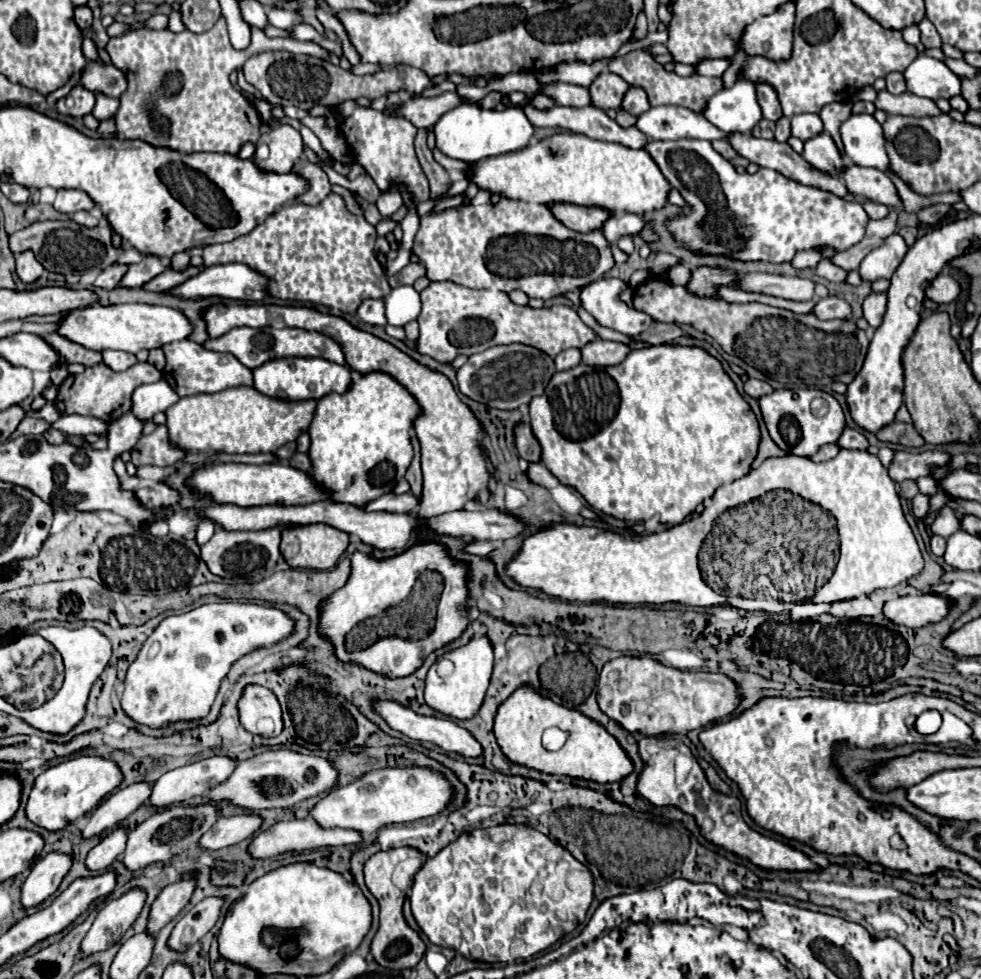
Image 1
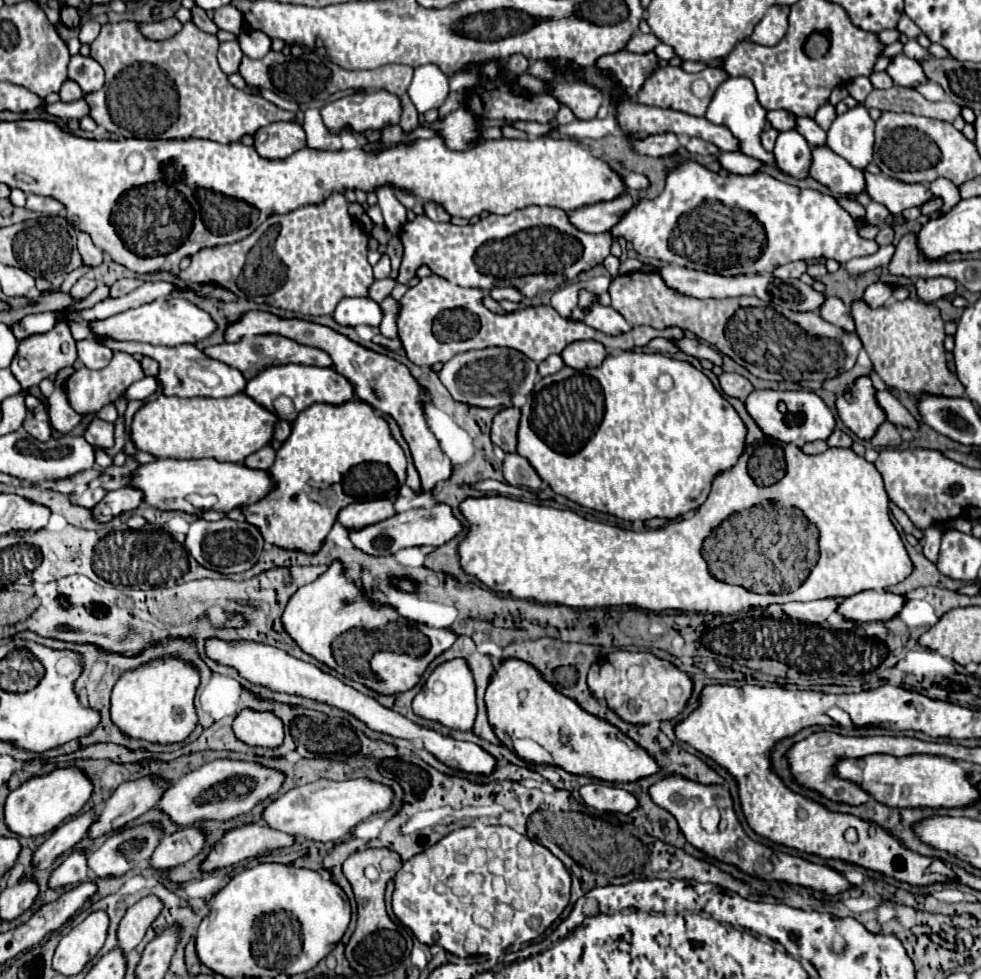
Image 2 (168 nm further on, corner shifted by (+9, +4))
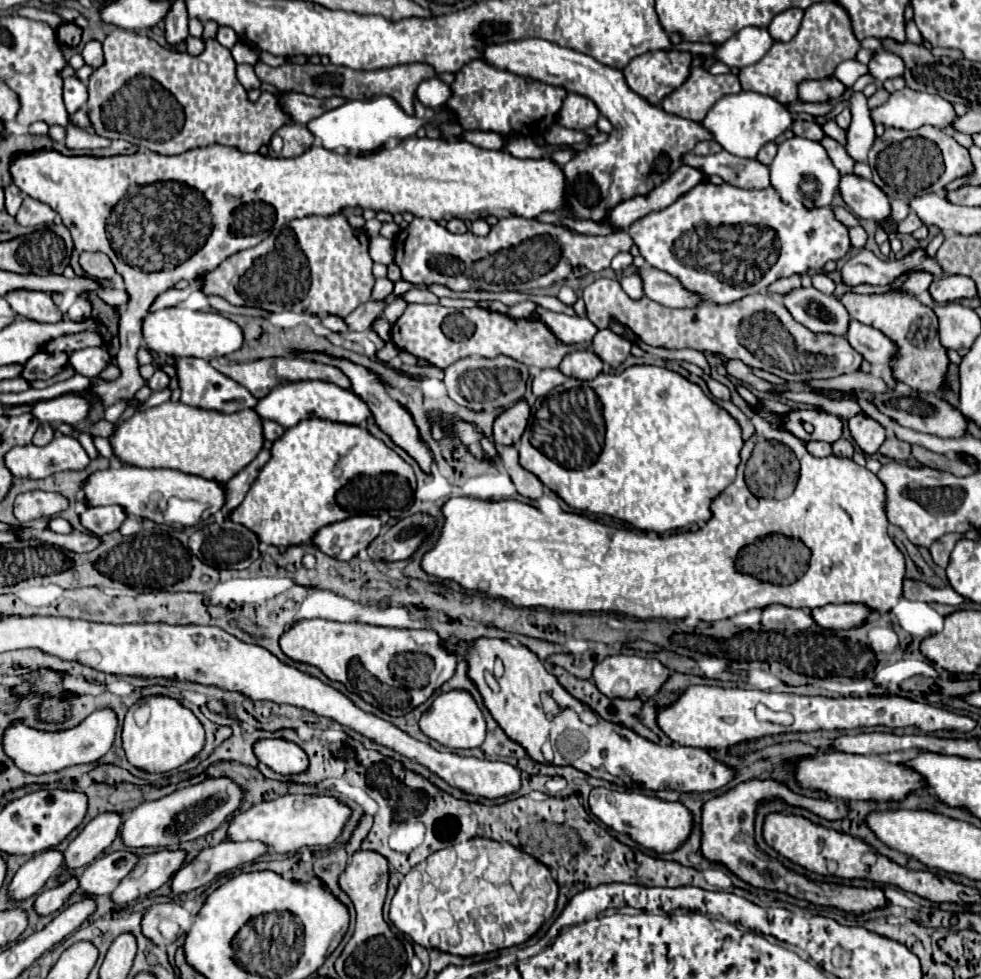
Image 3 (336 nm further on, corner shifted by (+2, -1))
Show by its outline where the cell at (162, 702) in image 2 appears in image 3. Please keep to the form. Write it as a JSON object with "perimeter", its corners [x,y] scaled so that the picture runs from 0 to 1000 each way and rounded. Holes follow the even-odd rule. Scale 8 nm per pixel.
{"perimeter":[[[153,711],[137,719],[126,735],[124,758],[130,778],[153,791],[167,791],[188,782],[208,764],[208,744],[202,733],[177,713]]]}

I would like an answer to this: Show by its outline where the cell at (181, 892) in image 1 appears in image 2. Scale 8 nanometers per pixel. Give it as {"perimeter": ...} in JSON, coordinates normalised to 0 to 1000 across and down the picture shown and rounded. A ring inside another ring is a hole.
{"perimeter":[[[150,914],[144,920],[140,920],[136,926],[129,928],[129,933],[121,945],[121,951],[119,951],[121,967],[127,973],[144,963],[148,951],[162,937],[164,928],[166,928],[166,920],[160,914]]]}

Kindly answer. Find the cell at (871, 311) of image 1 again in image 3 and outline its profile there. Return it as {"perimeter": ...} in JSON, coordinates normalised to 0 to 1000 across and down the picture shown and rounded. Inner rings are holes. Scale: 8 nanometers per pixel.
{"perimeter":[[[934,278],[934,280],[930,280],[926,286],[924,286],[924,290],[922,290],[922,296],[924,298],[928,298],[928,300],[932,300],[932,302],[938,302],[940,298],[944,298],[946,296],[946,292],[950,290],[950,286],[952,286],[952,282],[948,280],[948,278]]]}

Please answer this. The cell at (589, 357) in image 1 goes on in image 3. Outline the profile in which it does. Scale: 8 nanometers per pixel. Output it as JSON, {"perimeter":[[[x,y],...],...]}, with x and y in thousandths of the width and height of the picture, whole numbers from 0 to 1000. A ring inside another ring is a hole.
{"perimeter":[[[585,358],[579,360],[575,364],[575,368],[571,370],[569,378],[575,384],[581,386],[589,386],[589,388],[603,388],[606,384],[610,384],[614,380],[614,368],[610,368],[610,364],[606,364],[606,360],[599,358]]]}

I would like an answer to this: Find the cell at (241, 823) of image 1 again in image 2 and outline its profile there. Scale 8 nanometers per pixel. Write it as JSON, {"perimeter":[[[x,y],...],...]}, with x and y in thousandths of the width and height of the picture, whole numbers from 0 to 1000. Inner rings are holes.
{"perimeter":[[[187,845],[174,853],[170,853],[164,863],[158,867],[154,875],[154,886],[168,890],[174,886],[180,886],[201,871],[205,871],[209,859],[211,859],[211,849],[203,845]]]}

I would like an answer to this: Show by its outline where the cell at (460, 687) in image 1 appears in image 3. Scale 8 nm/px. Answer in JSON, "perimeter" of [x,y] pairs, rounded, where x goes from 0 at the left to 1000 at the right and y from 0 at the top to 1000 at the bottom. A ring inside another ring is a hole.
{"perimeter":[[[461,705],[461,707],[453,707],[446,713],[442,713],[438,725],[428,733],[428,746],[436,754],[449,758],[451,762],[455,762],[459,766],[487,764],[495,752],[495,737],[493,737],[489,723],[483,717],[483,713],[477,707]]]}

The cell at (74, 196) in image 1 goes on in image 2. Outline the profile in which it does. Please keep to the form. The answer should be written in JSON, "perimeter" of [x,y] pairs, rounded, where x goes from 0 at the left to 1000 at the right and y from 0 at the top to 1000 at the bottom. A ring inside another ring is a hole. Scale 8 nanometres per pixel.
{"perimeter":[[[28,199],[28,213],[40,216],[40,218],[50,218],[50,220],[60,220],[66,216],[66,209],[60,207],[54,201],[42,201],[42,199]]]}

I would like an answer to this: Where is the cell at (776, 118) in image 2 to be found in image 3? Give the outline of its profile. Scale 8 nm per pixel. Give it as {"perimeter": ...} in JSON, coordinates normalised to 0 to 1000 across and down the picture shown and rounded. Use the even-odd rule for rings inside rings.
{"perimeter":[[[809,123],[807,131],[809,131],[811,139],[818,139],[818,141],[824,141],[830,145],[836,145],[840,141],[838,129],[834,129],[832,125],[826,125],[826,123]]]}

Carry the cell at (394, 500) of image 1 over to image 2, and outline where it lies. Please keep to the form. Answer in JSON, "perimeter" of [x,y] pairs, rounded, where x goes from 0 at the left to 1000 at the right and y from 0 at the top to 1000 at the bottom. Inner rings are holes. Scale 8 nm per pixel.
{"perimeter":[[[380,510],[380,512],[364,512],[354,516],[348,524],[344,534],[352,540],[366,540],[378,534],[386,534],[399,526],[403,526],[403,512],[401,510]]]}

